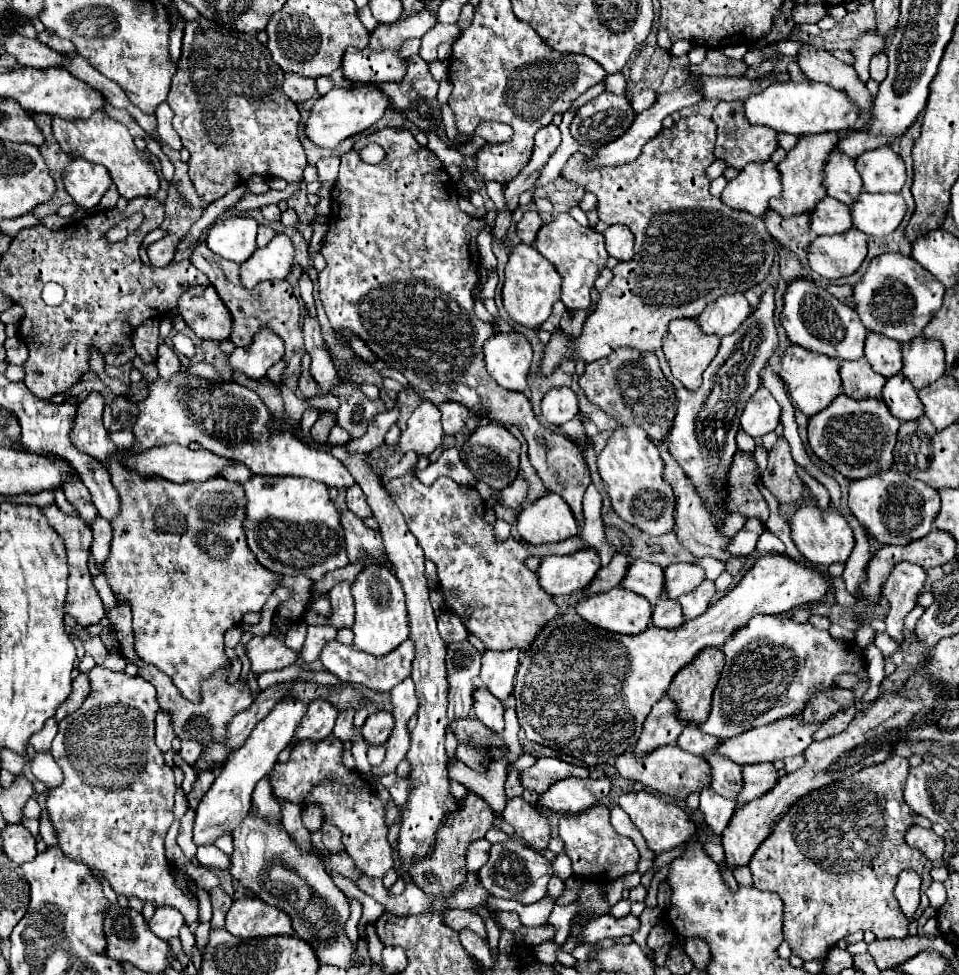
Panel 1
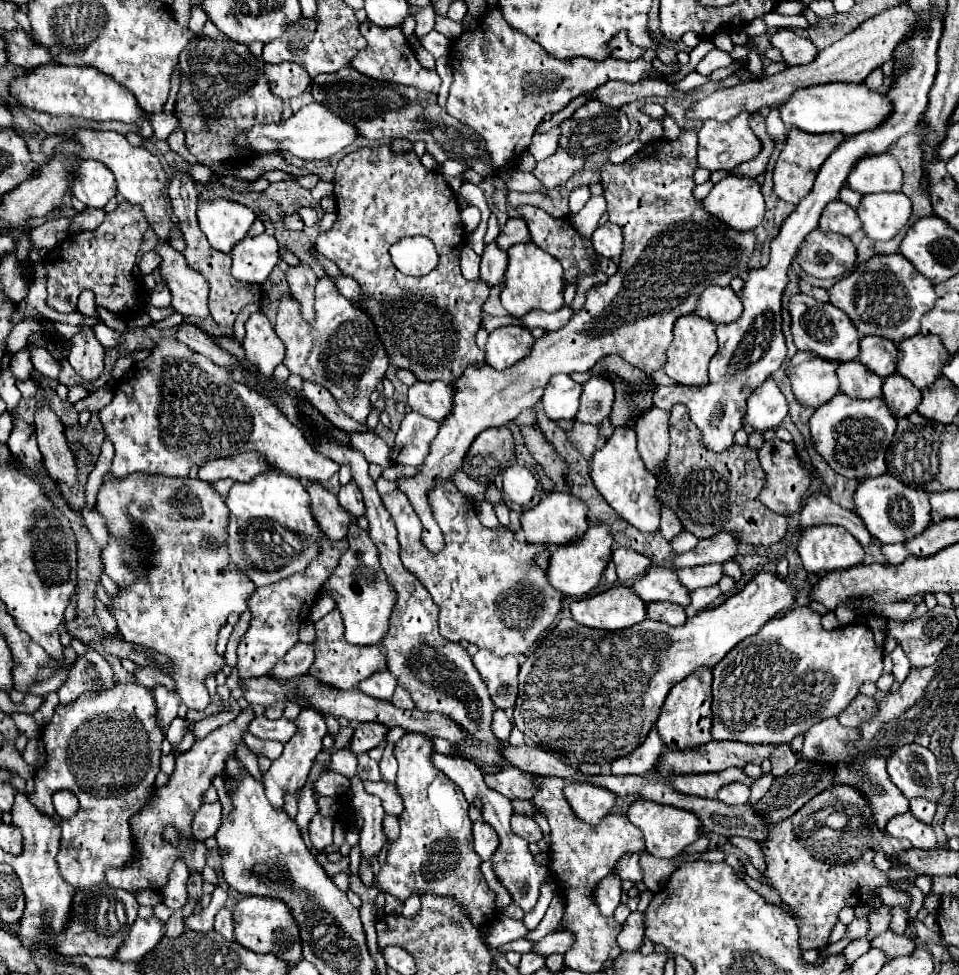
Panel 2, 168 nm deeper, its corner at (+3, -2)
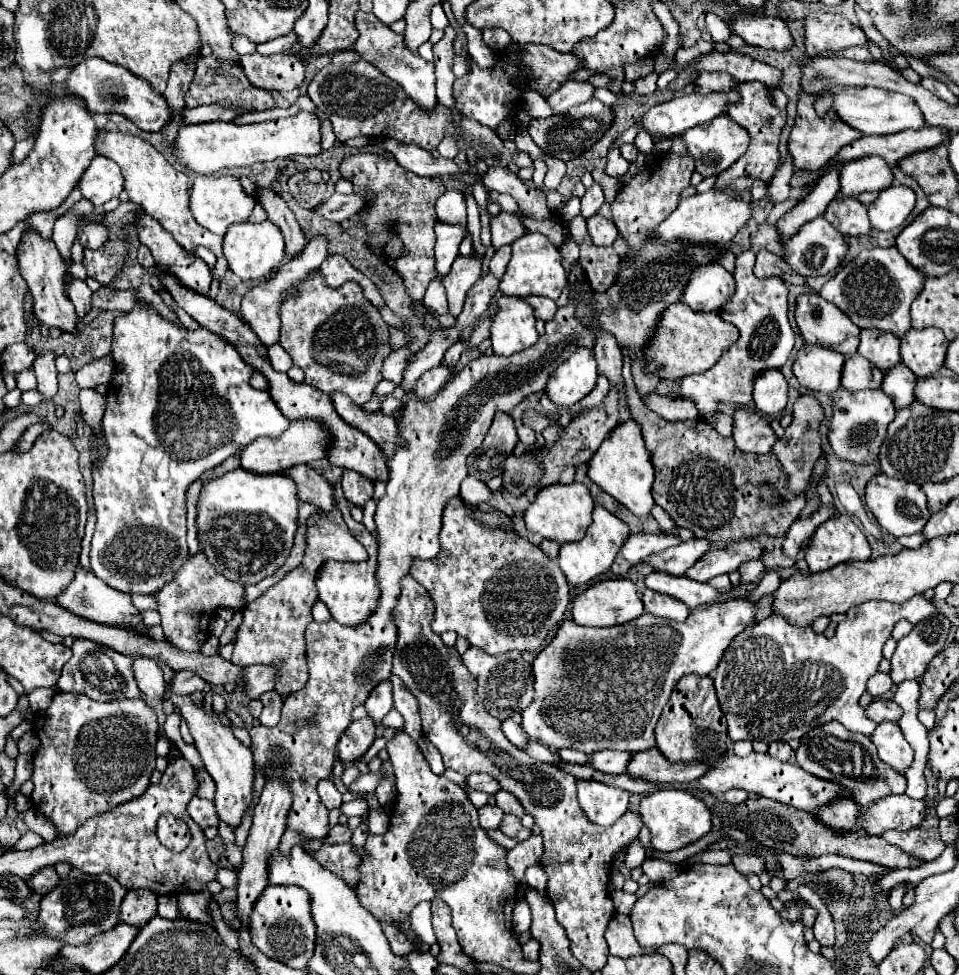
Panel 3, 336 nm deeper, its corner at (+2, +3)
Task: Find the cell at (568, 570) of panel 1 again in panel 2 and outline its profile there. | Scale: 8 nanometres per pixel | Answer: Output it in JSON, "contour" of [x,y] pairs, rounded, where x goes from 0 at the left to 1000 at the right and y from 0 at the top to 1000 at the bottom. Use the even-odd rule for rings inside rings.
{"contour":[[[619,537],[613,542],[613,546],[590,560],[582,560],[576,566],[574,572],[574,581],[571,581],[571,595],[574,599],[584,605],[588,611],[596,611],[596,613],[605,613],[609,609],[613,609],[615,605],[619,605],[630,589],[630,583],[634,581],[634,574],[638,570],[638,546],[636,542],[632,542],[630,537]]]}

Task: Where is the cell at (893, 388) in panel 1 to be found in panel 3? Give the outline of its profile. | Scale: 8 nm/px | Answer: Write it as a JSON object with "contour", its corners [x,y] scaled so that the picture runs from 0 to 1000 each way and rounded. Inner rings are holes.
{"contour":[[[937,372],[923,383],[919,399],[921,399],[921,403],[925,403],[929,407],[931,415],[935,419],[942,419],[954,411],[954,405],[952,405],[954,391],[956,391],[954,385],[942,372]]]}

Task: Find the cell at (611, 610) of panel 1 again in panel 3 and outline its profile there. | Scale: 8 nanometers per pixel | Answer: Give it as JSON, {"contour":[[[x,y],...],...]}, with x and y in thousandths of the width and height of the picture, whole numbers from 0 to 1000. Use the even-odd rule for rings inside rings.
{"contour":[[[633,594],[627,598],[620,598],[612,606],[600,612],[597,616],[597,637],[602,641],[612,641],[612,643],[637,643],[637,641],[650,641],[660,637],[662,633],[670,631],[670,616],[664,610],[664,604],[660,596],[656,594]]]}

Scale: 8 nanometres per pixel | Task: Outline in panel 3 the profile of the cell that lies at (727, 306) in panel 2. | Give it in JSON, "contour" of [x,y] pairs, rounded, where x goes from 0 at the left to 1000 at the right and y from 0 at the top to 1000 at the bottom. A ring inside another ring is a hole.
{"contour":[[[750,270],[733,272],[723,278],[712,311],[716,311],[723,319],[750,319],[764,305],[764,301],[766,288],[758,276]]]}

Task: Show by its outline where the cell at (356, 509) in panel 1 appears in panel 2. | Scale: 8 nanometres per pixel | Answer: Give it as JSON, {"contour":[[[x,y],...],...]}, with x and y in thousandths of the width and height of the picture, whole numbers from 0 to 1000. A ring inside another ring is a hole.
{"contour":[[[365,492],[361,498],[355,501],[352,505],[352,515],[359,523],[363,523],[369,531],[377,529],[382,523],[380,523],[380,515],[377,515],[377,505],[375,501],[371,498],[369,492]]]}

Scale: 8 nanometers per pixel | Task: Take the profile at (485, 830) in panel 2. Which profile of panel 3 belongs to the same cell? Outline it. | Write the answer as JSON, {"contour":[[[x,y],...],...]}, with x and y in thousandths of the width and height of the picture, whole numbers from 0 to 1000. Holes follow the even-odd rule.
{"contour":[[[504,826],[504,828],[499,830],[499,846],[502,846],[506,852],[520,850],[522,840],[525,840],[525,832],[522,832],[518,826]]]}

